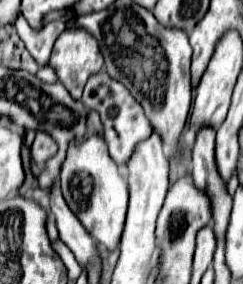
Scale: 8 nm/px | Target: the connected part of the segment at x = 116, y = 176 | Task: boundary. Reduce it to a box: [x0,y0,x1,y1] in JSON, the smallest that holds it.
[61,136,127,252]

